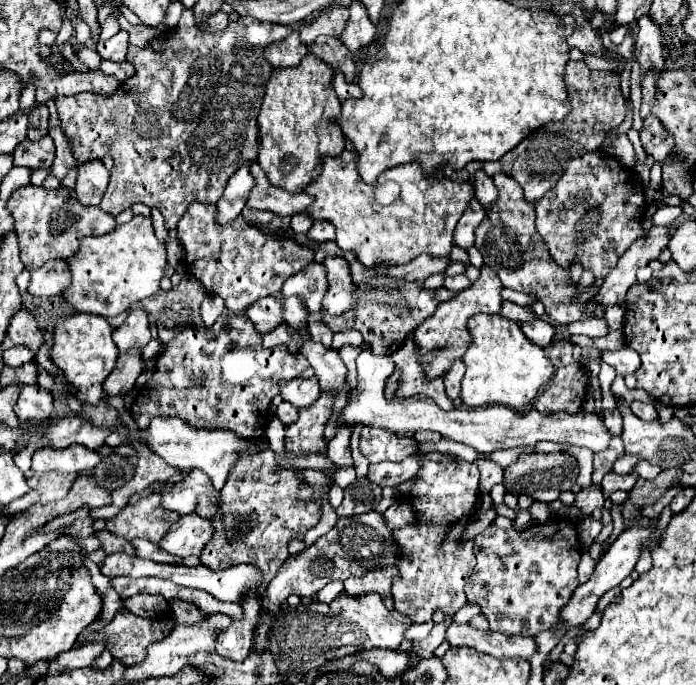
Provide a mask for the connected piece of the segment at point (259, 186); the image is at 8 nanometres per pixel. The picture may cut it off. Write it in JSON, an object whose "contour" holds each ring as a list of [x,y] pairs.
{"contour":[[[252,165],[252,175],[256,177],[256,187],[250,193],[250,201],[248,201],[250,207],[268,209],[274,211],[276,215],[292,217],[296,213],[306,211],[308,205],[312,205],[312,195],[306,195],[304,191],[300,195],[288,195],[286,191],[272,187],[258,165]]]}

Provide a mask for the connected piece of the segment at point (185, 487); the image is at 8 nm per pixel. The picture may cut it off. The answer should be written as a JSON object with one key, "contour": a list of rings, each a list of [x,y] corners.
{"contour":[[[190,471],[182,481],[178,481],[170,493],[162,495],[164,507],[178,511],[180,515],[196,511],[198,495],[208,495],[212,501],[218,501],[220,491],[212,487],[212,481],[202,471]]]}

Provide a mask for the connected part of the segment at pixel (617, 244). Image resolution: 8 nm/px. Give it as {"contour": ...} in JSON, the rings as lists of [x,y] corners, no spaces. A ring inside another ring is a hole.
{"contour":[[[588,151],[580,159],[572,159],[560,183],[536,201],[536,229],[562,269],[570,271],[574,263],[580,263],[584,271],[592,271],[596,279],[604,279],[628,247],[646,237],[638,219],[638,207],[644,203],[640,197],[644,193],[636,179],[638,175],[616,157],[604,151]]]}

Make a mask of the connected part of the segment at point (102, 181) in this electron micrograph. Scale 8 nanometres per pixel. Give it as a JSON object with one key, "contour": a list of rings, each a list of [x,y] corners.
{"contour":[[[90,159],[84,165],[80,165],[76,187],[74,187],[80,203],[98,205],[106,191],[108,179],[110,179],[110,173],[100,159]]]}

